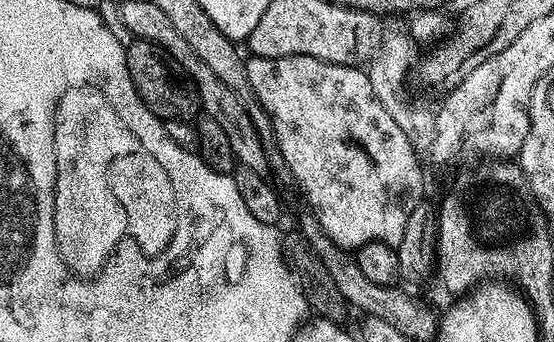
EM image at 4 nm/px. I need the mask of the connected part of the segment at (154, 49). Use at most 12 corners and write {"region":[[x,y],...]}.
{"region":[[166,48],[125,49],[139,98],[164,121],[196,121],[195,82]]}

